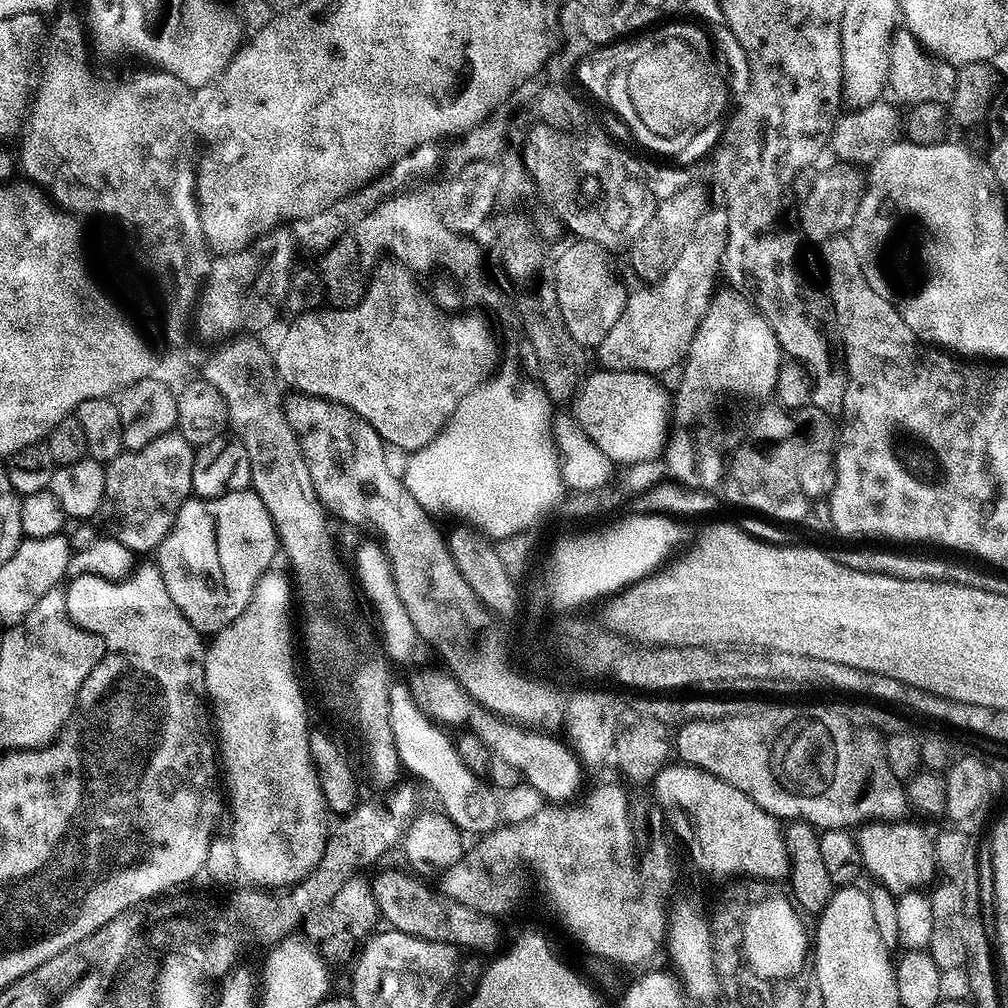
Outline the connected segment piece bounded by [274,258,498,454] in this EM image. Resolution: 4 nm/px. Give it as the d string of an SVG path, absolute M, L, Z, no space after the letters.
M396 258L384 259L381 259L375 265L377 268L373 272L371 269L370 279L367 281L364 296L360 299L359 304L355 306L336 306L332 307L333 309L324 306L315 312L303 312L301 316L291 317L290 322L292 322L292 325L285 330L284 337L281 338L276 352L274 348L274 372L279 379L281 376L292 387L289 389L296 392L305 392L307 396L320 396L322 399L334 404L341 404L342 407L359 417L363 423L374 426L374 430L380 435L385 445L392 447L393 444L396 448L405 448L405 453L410 454L428 444L436 436L441 425L448 420L449 413L455 410L458 402L467 392L474 391L478 385L484 383L489 376L497 371L498 336L491 323L488 325L482 317L475 316L472 312L461 311L459 314L449 314L432 299L431 295L426 291L425 285L423 288L416 281L419 280L417 273L413 272L407 264Z

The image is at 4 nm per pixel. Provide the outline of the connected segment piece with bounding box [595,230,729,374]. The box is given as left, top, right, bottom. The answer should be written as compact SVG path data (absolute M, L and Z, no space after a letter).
M705 230L697 231L696 235L693 236L692 240L686 244L686 250L682 250L682 254L678 254L678 258L674 262L674 266L670 266L670 270L664 275L664 277L655 282L649 283L647 286L640 286L640 288L635 292L635 290L629 291L628 301L626 306L622 310L622 314L618 314L618 320L614 322L614 326L610 326L610 332L602 338L600 344L595 349L596 356L600 359L599 367L601 369L610 372L646 372L649 374L661 374L660 372L668 372L672 367L679 365L683 361L684 357L688 354L688 347L690 342L694 338L694 334L698 330L698 326L706 310L708 309L708 303L712 300L712 293L716 285L716 275L720 272L720 263L724 260L724 248L729 247L727 235L723 231L720 232L704 232Z

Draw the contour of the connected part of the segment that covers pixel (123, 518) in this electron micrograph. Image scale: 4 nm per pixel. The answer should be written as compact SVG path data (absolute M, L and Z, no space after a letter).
M173 430L154 438L142 450L127 450L107 461L106 490L99 515L104 516L107 535L122 542L133 554L155 553L174 526L176 512L193 495L194 446Z

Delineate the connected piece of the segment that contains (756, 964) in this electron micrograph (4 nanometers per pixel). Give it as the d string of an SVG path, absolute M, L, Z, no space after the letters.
M778 894L773 900L752 908L746 920L746 950L750 958L747 968L753 976L775 982L803 973L806 956L810 954L810 934L809 931L807 934L801 919L799 909L784 894Z

